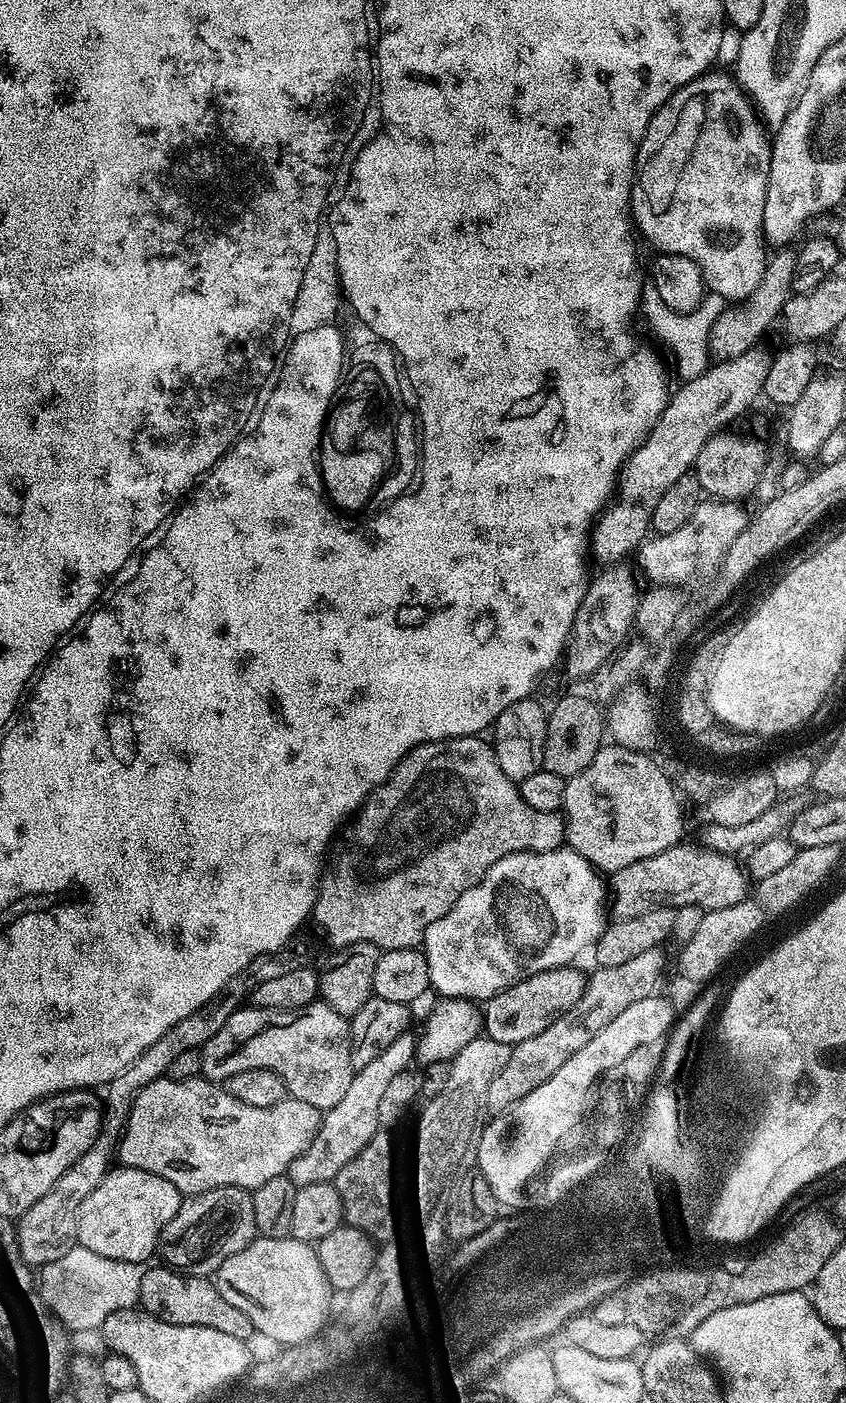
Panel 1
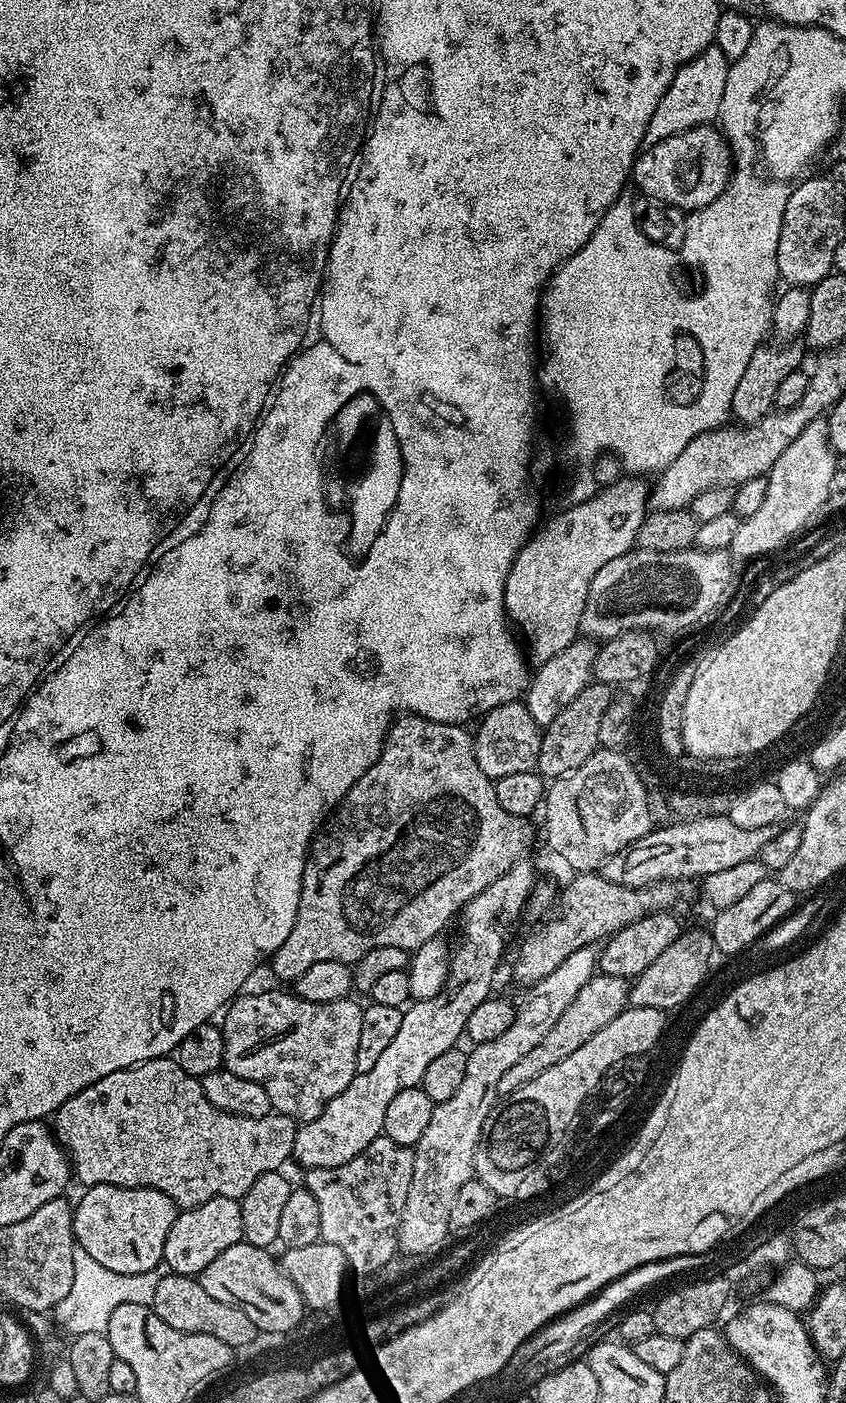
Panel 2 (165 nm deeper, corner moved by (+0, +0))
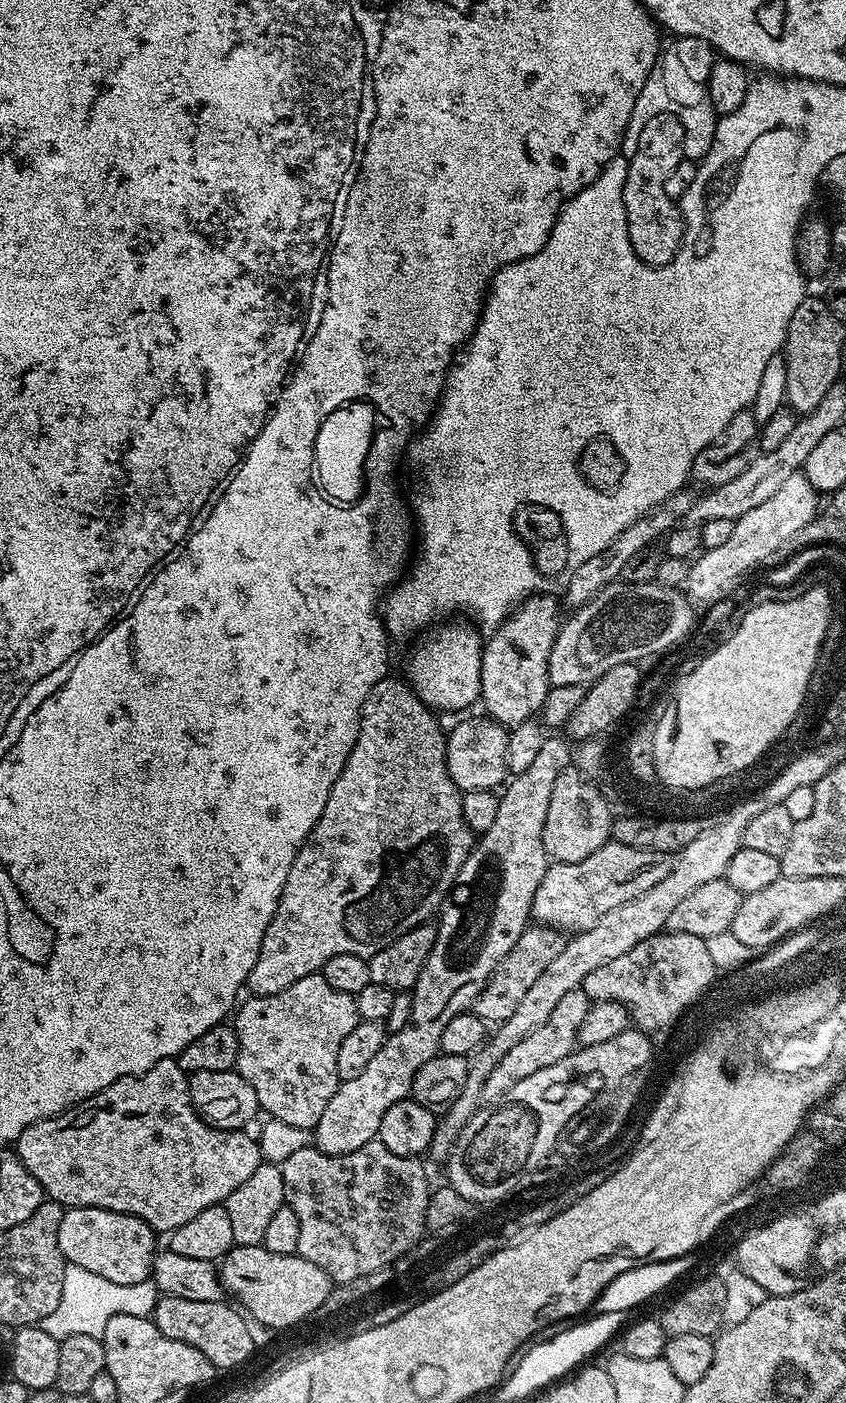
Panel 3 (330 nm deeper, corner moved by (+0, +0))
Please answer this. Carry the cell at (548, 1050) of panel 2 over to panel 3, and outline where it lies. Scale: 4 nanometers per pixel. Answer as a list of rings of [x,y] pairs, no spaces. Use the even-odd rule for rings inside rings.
[[[583,987],[575,988],[570,990],[570,994],[565,994],[558,1001],[557,1008],[550,1013],[550,1018],[546,1018],[546,1022],[538,1026],[538,1030],[526,1034],[522,1042],[514,1042],[514,1046],[510,1046],[510,1050],[506,1050],[502,1058],[498,1058],[498,1066],[490,1070],[482,1086],[483,1103],[494,1106],[503,1096],[510,1094],[510,1090],[514,1090],[518,1082],[530,1078],[530,1074],[535,1074],[537,1070],[546,1070],[546,1066],[554,1066],[554,1062],[562,1062],[562,1058],[576,1051],[580,1042],[580,1031],[586,1022],[592,1003]]]

